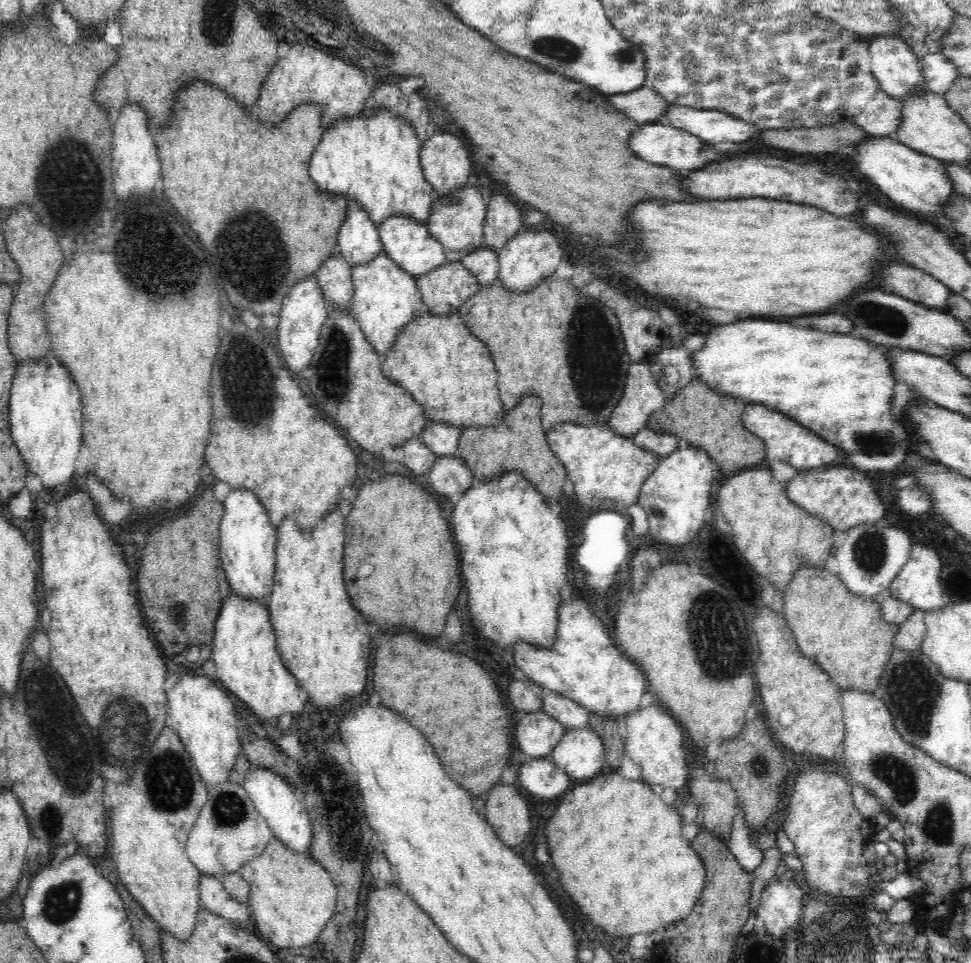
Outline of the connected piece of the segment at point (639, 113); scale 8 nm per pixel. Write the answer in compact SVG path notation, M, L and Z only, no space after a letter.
M648 84L632 92L606 95L606 100L614 102L614 108L618 108L618 112L624 112L630 120L636 120L642 125L662 121L662 112L668 106L668 103L652 90L652 85Z

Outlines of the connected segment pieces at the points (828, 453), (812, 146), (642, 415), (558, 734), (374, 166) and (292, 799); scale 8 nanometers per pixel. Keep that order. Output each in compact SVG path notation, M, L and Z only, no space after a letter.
M766 405L745 406L741 421L746 432L754 434L765 444L765 461L769 466L782 462L797 470L822 468L829 466L837 457L834 445L828 444L817 434L813 434L810 429L804 428L798 421Z
M849 122L833 123L817 128L764 129L758 132L770 148L782 148L792 152L834 152L838 147L854 148L856 142L868 134Z
M631 364L627 372L622 400L614 407L608 427L626 439L647 426L650 415L658 410L667 396L658 387L647 364Z
M543 710L532 711L522 716L516 726L516 742L522 754L530 757L545 757L562 740L566 730L558 720L546 715Z
M378 111L370 116L362 112L353 119L340 119L335 123L323 132L310 160L310 176L314 176L314 183L318 184L320 191L328 196L342 196L346 202L361 204L376 228L388 217L400 215L414 217L418 223L426 224L431 215L433 188L422 175L419 162L421 146L408 119L402 120L390 111Z
M252 766L242 787L248 793L257 812L261 814L262 818L265 818L273 838L282 841L282 844L285 844L292 852L312 856L311 843L314 842L314 834L310 816L304 808L300 794L294 791L286 780L270 769Z

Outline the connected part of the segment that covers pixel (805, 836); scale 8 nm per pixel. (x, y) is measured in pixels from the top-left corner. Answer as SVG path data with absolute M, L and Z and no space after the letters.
M808 768L798 776L794 784L794 794L790 796L790 806L788 806L788 816L784 824L784 832L788 835L790 842L794 844L794 852L801 862L802 869L797 879L806 890L812 890L822 893L822 895L843 896L855 898L862 894L870 880L870 870L868 870L869 861L862 856L862 844L870 840L870 836L876 833L875 824L872 820L864 819L852 804L851 796L852 786L848 782L838 780L836 774L832 772L822 772L818 768Z

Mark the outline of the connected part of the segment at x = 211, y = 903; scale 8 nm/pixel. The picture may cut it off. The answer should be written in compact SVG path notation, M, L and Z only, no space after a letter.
M201 876L199 897L201 907L206 907L206 911L238 924L238 927L242 927L244 931L254 931L250 909L246 903L238 902L230 896L230 893L223 887L221 879Z

